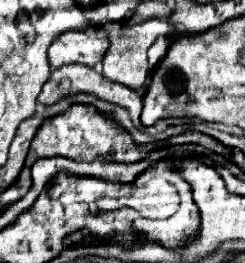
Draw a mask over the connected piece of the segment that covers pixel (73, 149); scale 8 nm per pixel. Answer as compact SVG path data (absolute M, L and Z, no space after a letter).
M74 104L68 112L54 116L42 124L36 138L32 140L28 152L28 166L38 158L48 158L48 156L64 156L76 162L94 162L96 158L102 158L104 162L138 162L144 160L148 152L150 152L148 146L136 146L126 130L118 128L110 118L100 114L94 106Z

